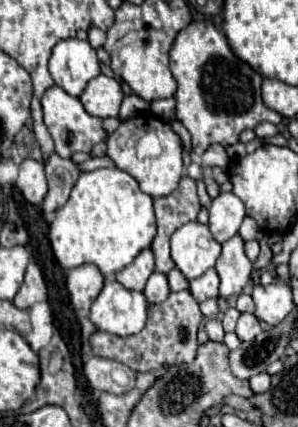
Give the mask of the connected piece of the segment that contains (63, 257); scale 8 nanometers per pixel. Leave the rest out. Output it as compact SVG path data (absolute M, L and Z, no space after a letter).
M97 168L93 172L83 172L77 184L71 190L71 196L63 208L57 210L55 220L51 222L49 240L55 252L57 262L63 268L75 268L81 264L95 264L105 276L123 270L133 258L143 250L149 248L155 238L155 214L153 214L153 198L141 192L137 180L119 170L119 168Z

